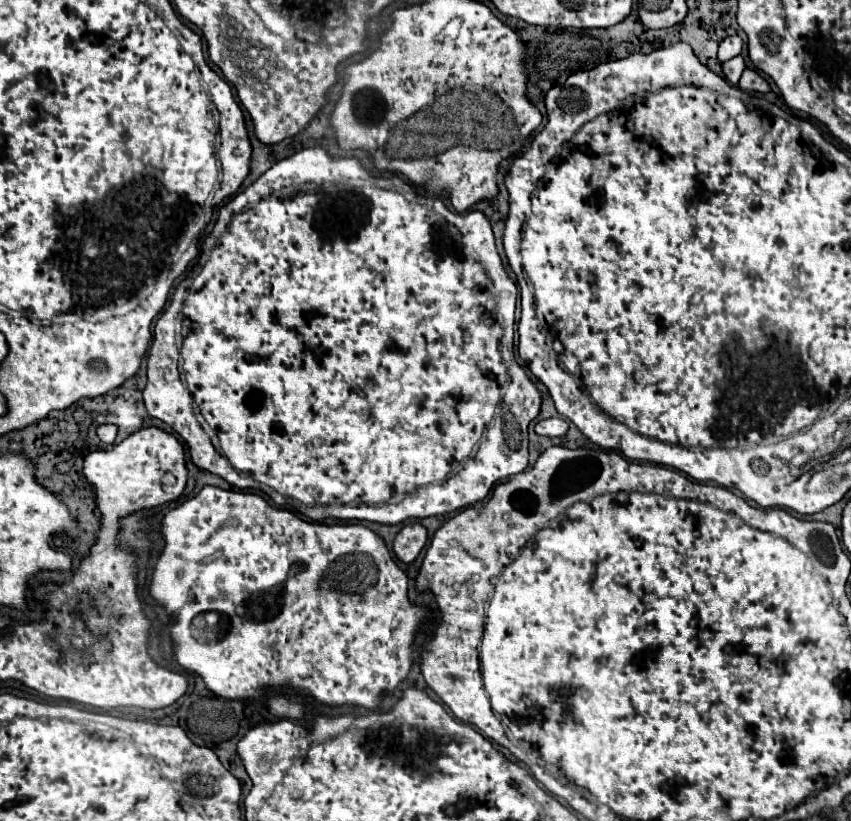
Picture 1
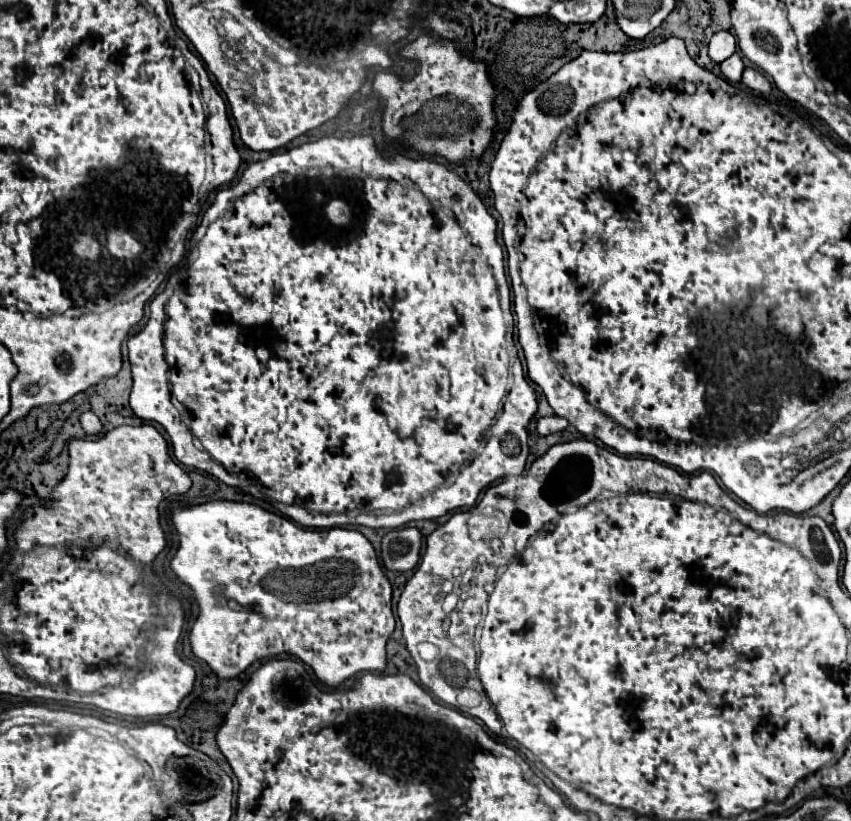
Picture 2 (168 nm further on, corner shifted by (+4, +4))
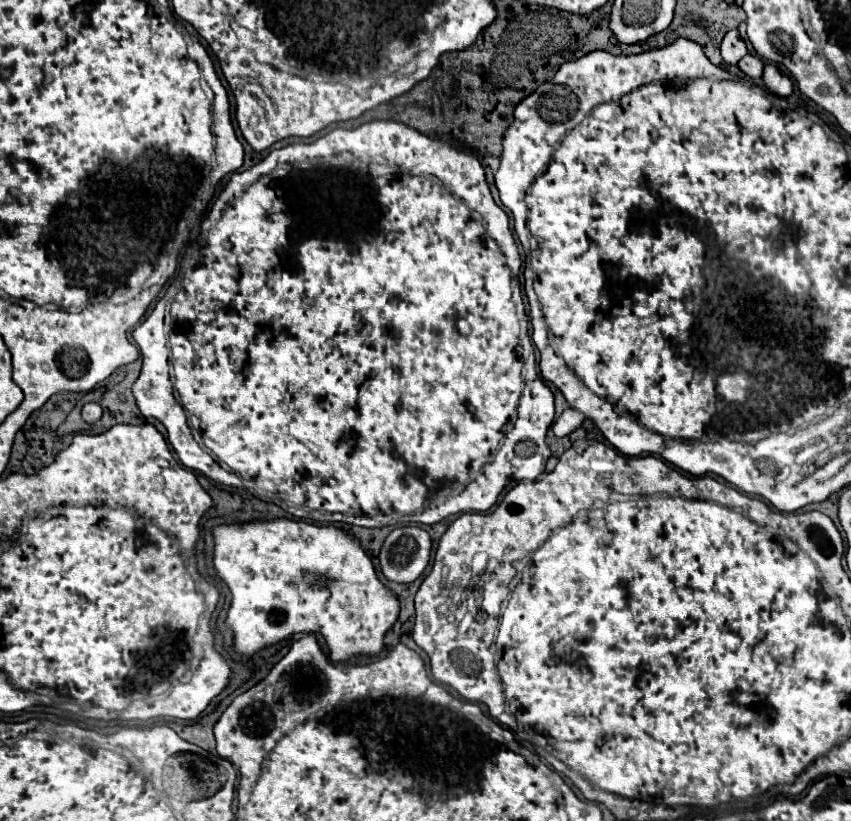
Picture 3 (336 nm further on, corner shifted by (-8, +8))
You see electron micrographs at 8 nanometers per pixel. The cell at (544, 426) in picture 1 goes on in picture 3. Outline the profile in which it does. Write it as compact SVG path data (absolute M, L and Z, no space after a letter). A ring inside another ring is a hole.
M567 408L567 410L555 420L555 424L553 424L553 432L555 432L557 438L567 436L569 432L577 430L577 428L581 426L581 422L583 422L583 414L577 412L577 410L573 410L573 408Z

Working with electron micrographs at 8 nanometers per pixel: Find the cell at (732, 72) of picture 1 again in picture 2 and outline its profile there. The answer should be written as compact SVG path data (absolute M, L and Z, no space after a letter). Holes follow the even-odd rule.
M733 54L733 56L727 58L725 62L721 62L719 66L721 66L721 72L723 72L723 76L725 76L727 80L731 80L733 84L741 82L741 74L743 74L745 64L743 64L743 60L741 60L739 54Z

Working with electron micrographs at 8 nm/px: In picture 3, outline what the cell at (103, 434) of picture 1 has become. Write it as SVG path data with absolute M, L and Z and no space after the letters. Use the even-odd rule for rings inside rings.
M91 402L91 404L85 404L85 406L83 406L81 414L83 414L83 420L85 420L85 422L89 422L89 424L95 424L95 422L99 422L99 420L101 420L101 414L103 414L103 410L101 410L101 406L99 406L99 404Z

